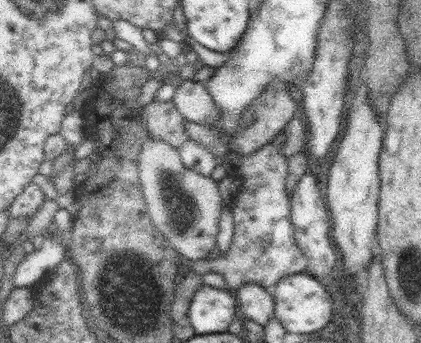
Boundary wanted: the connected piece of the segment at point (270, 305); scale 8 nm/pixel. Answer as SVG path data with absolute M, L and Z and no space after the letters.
M248 283L243 284L234 295L247 318L256 321L262 327L274 317L275 300L270 288Z

